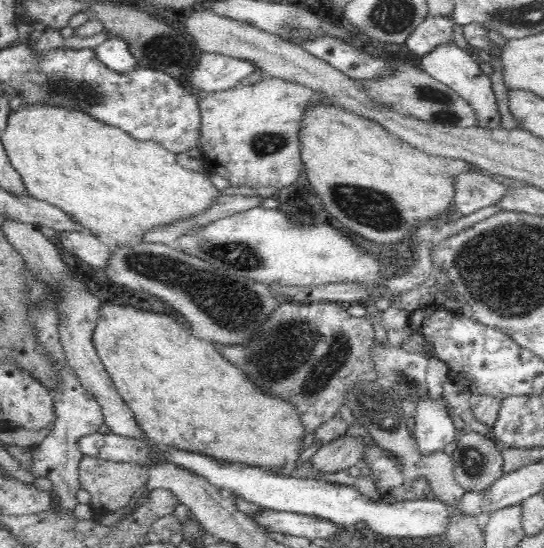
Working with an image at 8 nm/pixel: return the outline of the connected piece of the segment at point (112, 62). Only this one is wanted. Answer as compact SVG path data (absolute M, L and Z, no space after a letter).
M110 37L95 48L97 58L113 71L126 72L138 61L129 49L127 40Z

